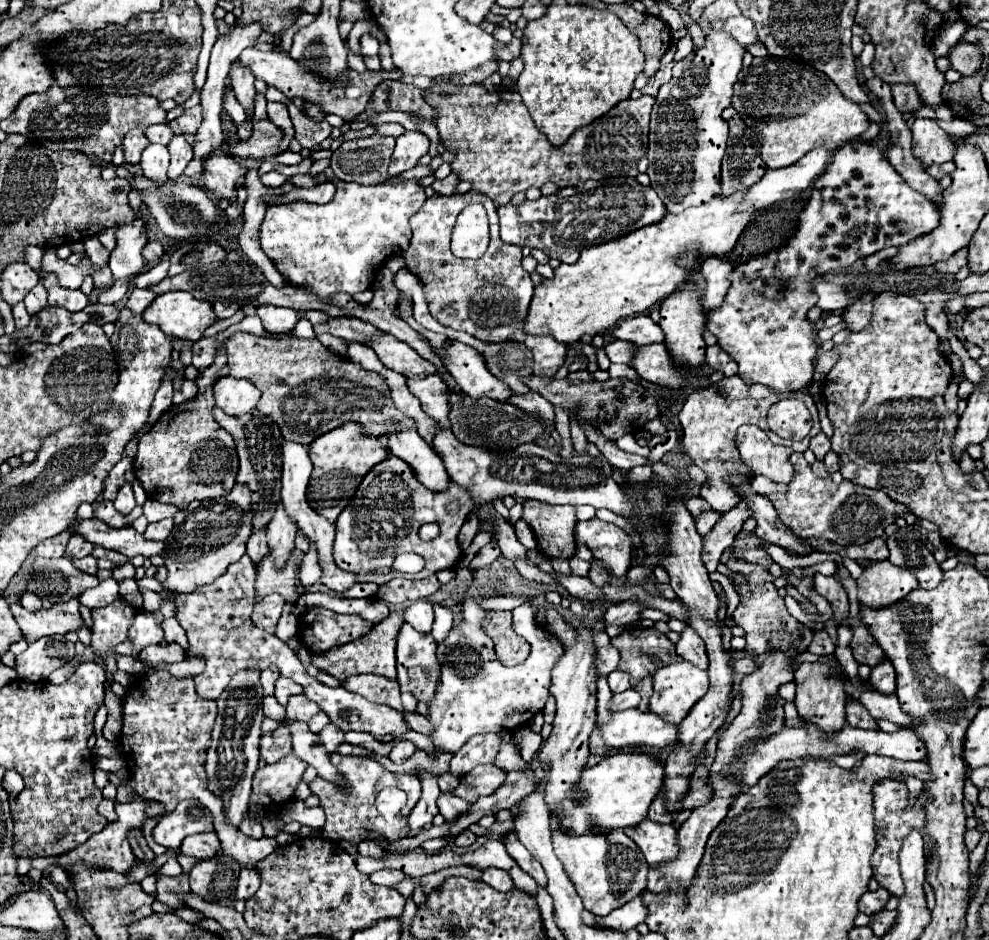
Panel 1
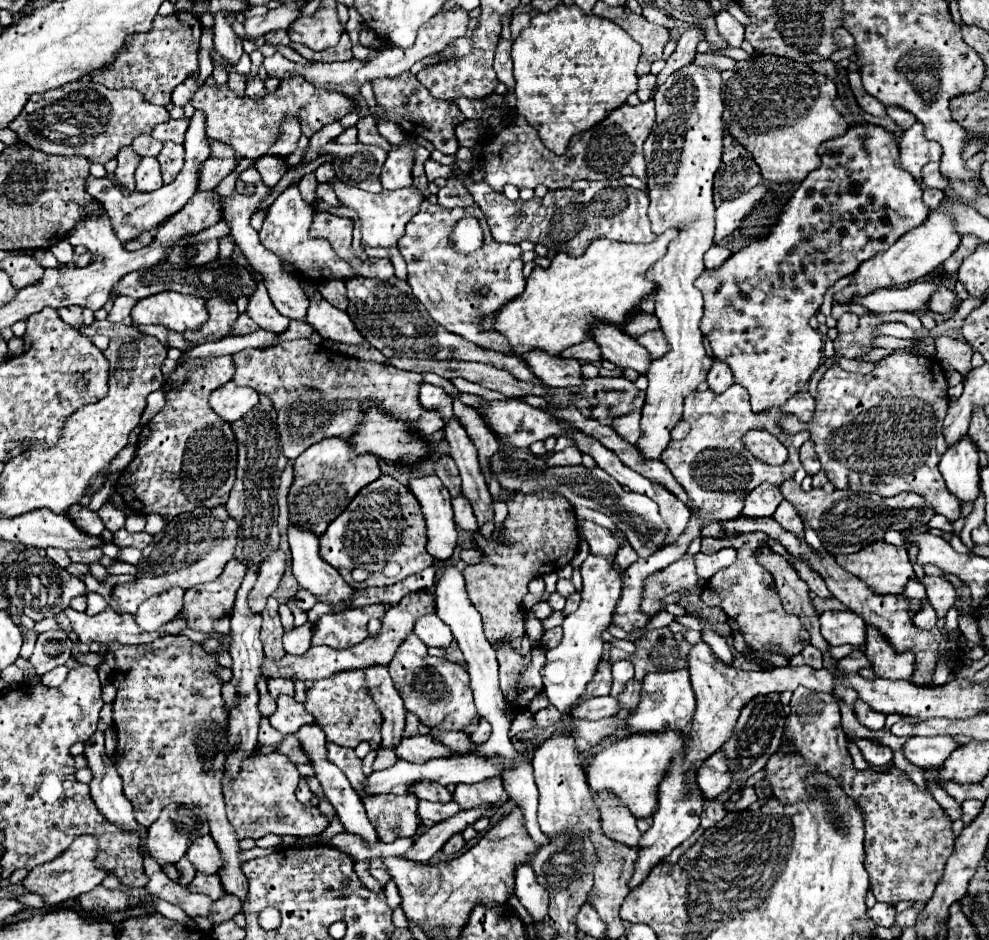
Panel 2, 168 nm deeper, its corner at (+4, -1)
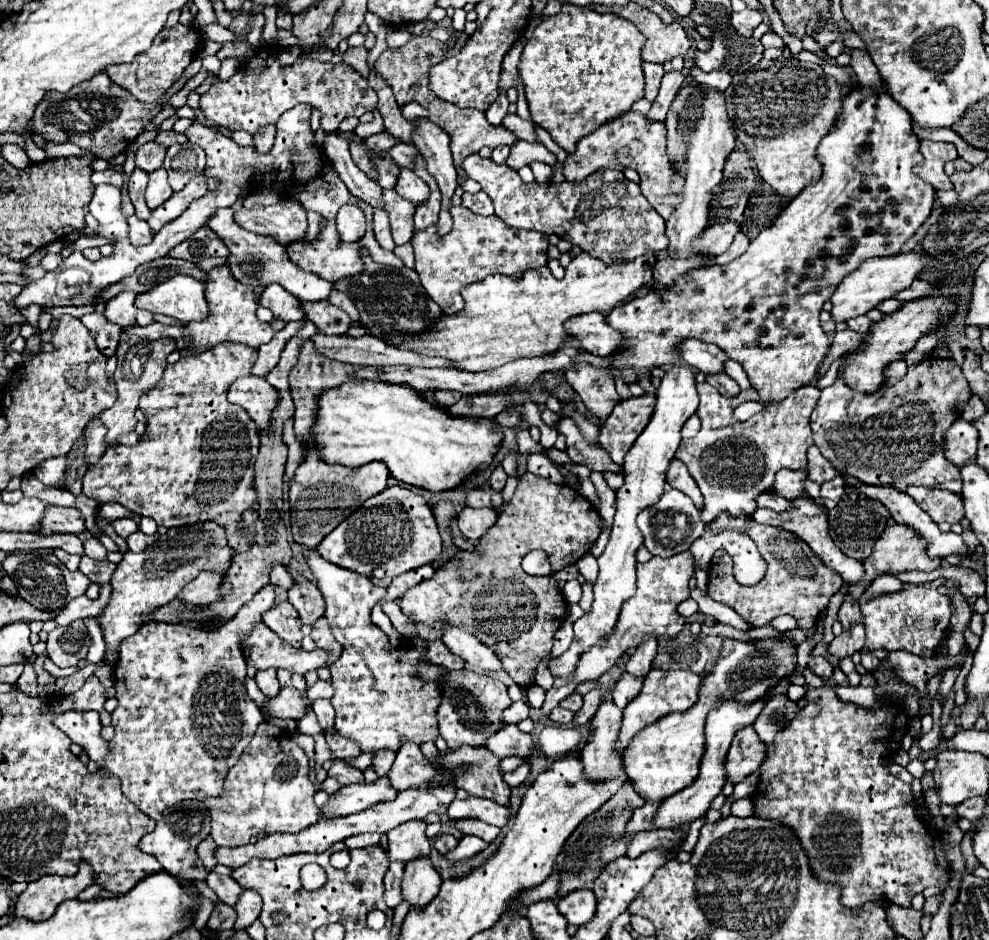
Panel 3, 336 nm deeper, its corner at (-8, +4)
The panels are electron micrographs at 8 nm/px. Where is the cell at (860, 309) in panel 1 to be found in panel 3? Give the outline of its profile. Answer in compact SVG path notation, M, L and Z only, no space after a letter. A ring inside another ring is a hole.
M860 315L860 317L854 317L854 319L848 319L848 329L852 329L852 331L858 331L858 333L868 333L870 331L870 325L872 325L872 321L870 321L870 317L868 315Z

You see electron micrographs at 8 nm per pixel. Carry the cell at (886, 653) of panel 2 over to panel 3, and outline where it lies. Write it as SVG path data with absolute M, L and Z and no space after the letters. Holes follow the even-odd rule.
M936 579L924 585L904 585L902 591L880 595L868 603L860 601L866 627L866 647L870 651L908 651L922 659L928 659L938 649L944 631L950 621L950 601L948 591L958 587L952 579Z

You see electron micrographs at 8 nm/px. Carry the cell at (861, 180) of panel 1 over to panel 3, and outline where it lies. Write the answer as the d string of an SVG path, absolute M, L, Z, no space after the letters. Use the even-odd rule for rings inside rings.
M854 89L844 99L838 123L818 145L818 159L824 165L822 177L816 183L806 185L780 213L774 225L758 233L746 253L728 265L694 269L678 279L672 289L636 297L610 311L606 321L630 339L628 349L614 355L614 361L608 367L610 375L620 375L626 383L636 381L638 375L644 375L654 367L676 363L676 345L682 339L696 337L706 343L716 343L730 359L738 361L752 387L758 391L760 401L746 401L734 409L738 421L746 421L772 403L780 403L792 391L814 383L818 367L830 351L830 337L824 333L818 319L822 305L832 297L838 283L856 271L860 263L870 257L894 255L930 217L936 189L912 171L912 167L922 161L919 147L920 139L913 131L912 117L886 93L886 89Z

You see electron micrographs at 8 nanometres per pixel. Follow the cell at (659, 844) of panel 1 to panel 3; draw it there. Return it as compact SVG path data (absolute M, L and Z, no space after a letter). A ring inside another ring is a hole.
M604 701L592 719L594 733L580 753L584 763L584 775L592 783L602 783L610 777L624 775L622 757L614 749L620 725L622 711L612 701Z

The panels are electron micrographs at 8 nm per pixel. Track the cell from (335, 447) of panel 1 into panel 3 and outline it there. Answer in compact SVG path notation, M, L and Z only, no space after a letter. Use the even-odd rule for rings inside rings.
M318 449L306 453L306 459L296 469L296 477L290 483L290 515L292 515L292 533L294 541L316 547L340 521L354 513L362 503L384 491L388 485L388 467L386 463L372 461L358 469L324 463Z

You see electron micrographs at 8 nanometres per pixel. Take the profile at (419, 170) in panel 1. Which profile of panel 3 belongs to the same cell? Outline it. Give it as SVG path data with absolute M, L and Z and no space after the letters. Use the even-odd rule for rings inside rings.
M470 155L460 167L466 177L480 183L482 191L494 203L496 215L516 229L540 231L544 235L558 235L592 257L612 263L618 259L634 259L644 251L662 251L668 245L664 235L664 219L644 199L640 187L630 179L620 179L618 169L604 169L592 173L580 183L522 183L518 173L508 165L496 165L492 159ZM642 247L642 249L632 249Z

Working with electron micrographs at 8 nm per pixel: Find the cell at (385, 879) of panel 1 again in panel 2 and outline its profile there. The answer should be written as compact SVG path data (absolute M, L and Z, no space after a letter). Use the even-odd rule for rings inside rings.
M392 880L388 882L388 886L384 888L384 894L386 894L386 900L388 900L388 906L392 910L396 910L400 906L400 894L398 894L398 888L396 884L392 884Z

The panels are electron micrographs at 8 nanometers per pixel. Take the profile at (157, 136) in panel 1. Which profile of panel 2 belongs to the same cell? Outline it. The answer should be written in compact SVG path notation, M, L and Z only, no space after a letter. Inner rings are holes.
M138 136L134 142L132 142L132 148L138 156L156 156L162 148L162 142L160 140L154 140L152 136Z

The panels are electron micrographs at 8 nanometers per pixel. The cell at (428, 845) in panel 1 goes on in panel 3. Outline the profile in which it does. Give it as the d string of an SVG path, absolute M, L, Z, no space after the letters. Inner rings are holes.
M362 833L358 835L352 835L352 839L346 839L344 845L348 849L354 849L354 847L370 847L370 845L378 845L380 843L380 833Z

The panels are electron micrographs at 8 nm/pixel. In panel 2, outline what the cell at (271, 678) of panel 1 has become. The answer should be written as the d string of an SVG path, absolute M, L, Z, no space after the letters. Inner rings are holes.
M270 596L268 604L262 612L262 632L260 632L260 640L264 644L266 658L278 660L286 654L282 648L282 636L284 636L284 628L280 624L280 616L278 616L278 602L276 602L276 598Z

